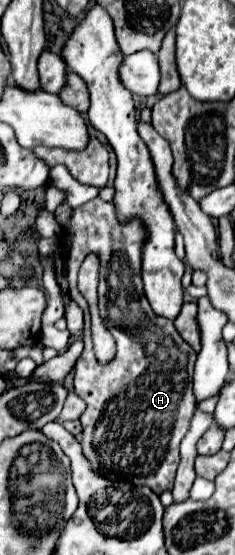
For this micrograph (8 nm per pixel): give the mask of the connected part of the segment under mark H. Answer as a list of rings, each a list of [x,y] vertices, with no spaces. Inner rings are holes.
[[[95,198],[73,210],[71,222],[63,232],[73,234],[67,266],[69,295],[85,312],[85,350],[75,366],[75,392],[87,402],[87,410],[79,418],[83,426],[83,456],[97,474],[103,474],[109,480],[127,480],[133,486],[149,486],[155,494],[161,494],[173,488],[179,464],[179,442],[185,436],[189,418],[195,410],[193,364],[197,354],[177,334],[171,320],[153,318],[153,314],[147,312],[149,308],[143,306],[143,298],[131,298],[129,302],[129,276],[133,276],[131,272],[141,270],[141,226],[137,226],[137,222],[117,226],[113,204]],[[89,252],[95,252],[101,258],[99,312],[117,342],[117,356],[105,366],[99,364],[93,354],[89,308],[77,290],[79,268],[83,256]],[[141,318],[145,324],[141,330],[143,334],[139,332]]]

